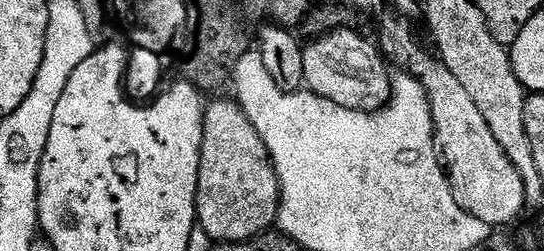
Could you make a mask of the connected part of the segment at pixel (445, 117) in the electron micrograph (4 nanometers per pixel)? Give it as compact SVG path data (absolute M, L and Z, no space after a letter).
M394 16L383 18L376 44L395 69L398 67L405 75L413 76L425 90L434 123L434 148L456 204L491 228L510 223L526 206L526 191L518 168L512 166L500 142L492 138L484 114L480 114L476 102L472 102L464 86L460 86L460 78L456 78L429 47L422 48L417 34L406 21L409 19Z

